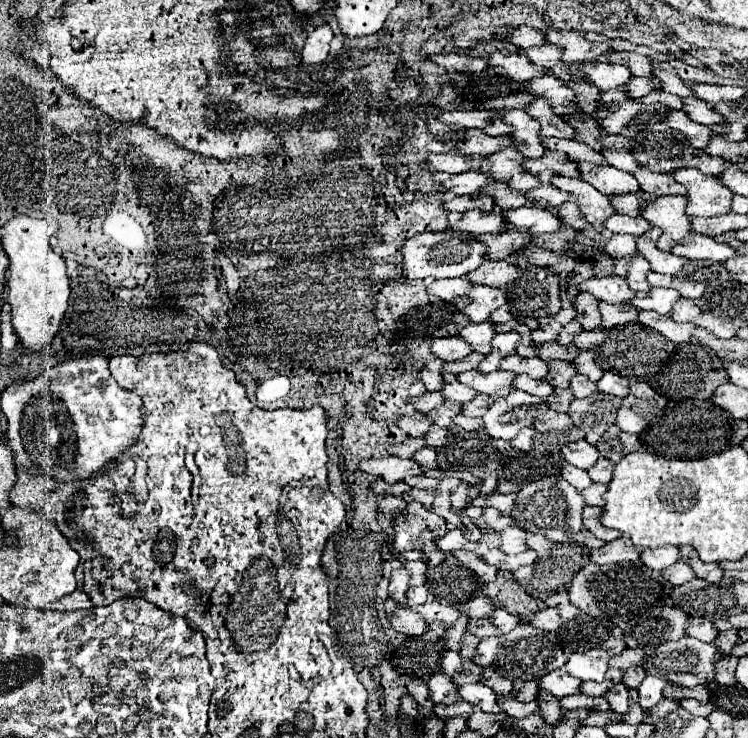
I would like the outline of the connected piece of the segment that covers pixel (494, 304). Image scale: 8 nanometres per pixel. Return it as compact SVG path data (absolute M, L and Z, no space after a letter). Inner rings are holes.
M474 285L466 293L466 297L470 299L470 303L464 305L464 307L458 307L458 311L462 315L466 315L470 323L482 323L482 321L488 319L488 315L494 309L506 305L506 293L500 291L500 289L494 289L494 287Z

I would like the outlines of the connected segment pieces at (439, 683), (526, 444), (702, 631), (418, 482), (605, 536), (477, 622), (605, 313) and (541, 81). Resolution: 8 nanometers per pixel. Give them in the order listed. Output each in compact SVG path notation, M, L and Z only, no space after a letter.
M434 673L430 679L428 679L428 689L430 689L430 699L434 703L444 703L444 705L450 705L458 699L456 695L456 685L450 681L448 675L444 673Z
M524 427L522 433L518 433L514 439L512 439L512 445L514 449L528 452L533 450L533 438L534 438L534 429L532 427Z
M690 617L688 619L688 635L690 637L696 637L704 643L712 643L718 635L718 631L714 629L714 625L708 621L708 619L702 619L702 617Z
M418 475L418 477L406 477L404 483L410 487L418 487L418 489L436 489L438 479L428 479L424 475Z
M584 507L584 511L582 511L584 527L586 527L596 539L602 539L602 541L606 541L606 543L618 539L618 537L620 537L618 531L614 531L614 529L604 529L604 525L600 523L600 515L602 515L602 509L600 509L600 507Z
M472 619L470 625L468 625L468 631L472 635L476 635L478 639L486 639L486 637L492 637L492 635L500 635L502 633L488 619Z
M600 303L600 313L602 313L602 327L610 329L616 325L624 325L624 323L632 323L638 315L638 309L632 305L608 305L608 303Z
M540 75L536 79L530 79L524 89L532 95L546 99L556 115L578 113L578 105L574 101L574 91L570 87L566 87L560 79L554 79L552 75Z

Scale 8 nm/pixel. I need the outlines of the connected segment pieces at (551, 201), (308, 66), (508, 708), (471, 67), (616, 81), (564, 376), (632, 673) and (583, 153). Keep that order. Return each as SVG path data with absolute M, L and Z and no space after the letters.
M548 171L538 173L538 179L540 179L538 187L534 187L534 189L530 189L530 191L524 193L524 197L528 199L530 205L534 205L534 207L544 207L544 209L550 211L550 207L560 207L562 203L566 203L566 201L570 199L570 195L564 195L564 191L554 189L554 187L550 185L552 175L550 175Z
M322 25L308 35L306 45L302 49L302 61L300 61L302 71L312 71L318 63L326 61L332 37L334 35L332 35L332 29L328 25Z
M500 695L498 705L500 705L500 711L504 711L508 717L526 717L530 713L536 713L536 709L538 709L536 701L520 703L512 695Z
M430 55L428 57L432 63L440 65L446 69L448 65L448 71L458 71L458 73L478 73L478 71L484 71L488 67L488 61L486 59L474 59L474 57L468 57L468 55Z
M588 61L588 63L578 63L578 69L584 73L584 81L594 83L602 91L622 87L632 77L626 67L610 65L610 63Z
M550 361L548 367L550 371L548 371L546 381L552 383L552 387L564 389L570 385L570 379L576 375L576 369L568 361Z
M632 667L632 669L626 669L626 671L624 671L622 681L624 681L624 685L626 685L628 689L636 689L644 677L646 677L646 671L644 671L642 667Z
M548 139L548 147L562 151L566 157L576 159L576 163L580 163L580 161L604 163L602 153L598 153L598 151L586 147L584 143L578 143L578 141L574 141L574 139Z

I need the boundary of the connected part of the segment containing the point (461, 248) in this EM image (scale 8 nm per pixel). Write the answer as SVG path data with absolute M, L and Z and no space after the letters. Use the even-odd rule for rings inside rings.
M438 231L438 233L420 233L408 239L402 247L402 275L406 279L454 279L474 271L478 265L484 263L486 247L484 243L476 241L472 235L460 235L458 231Z

